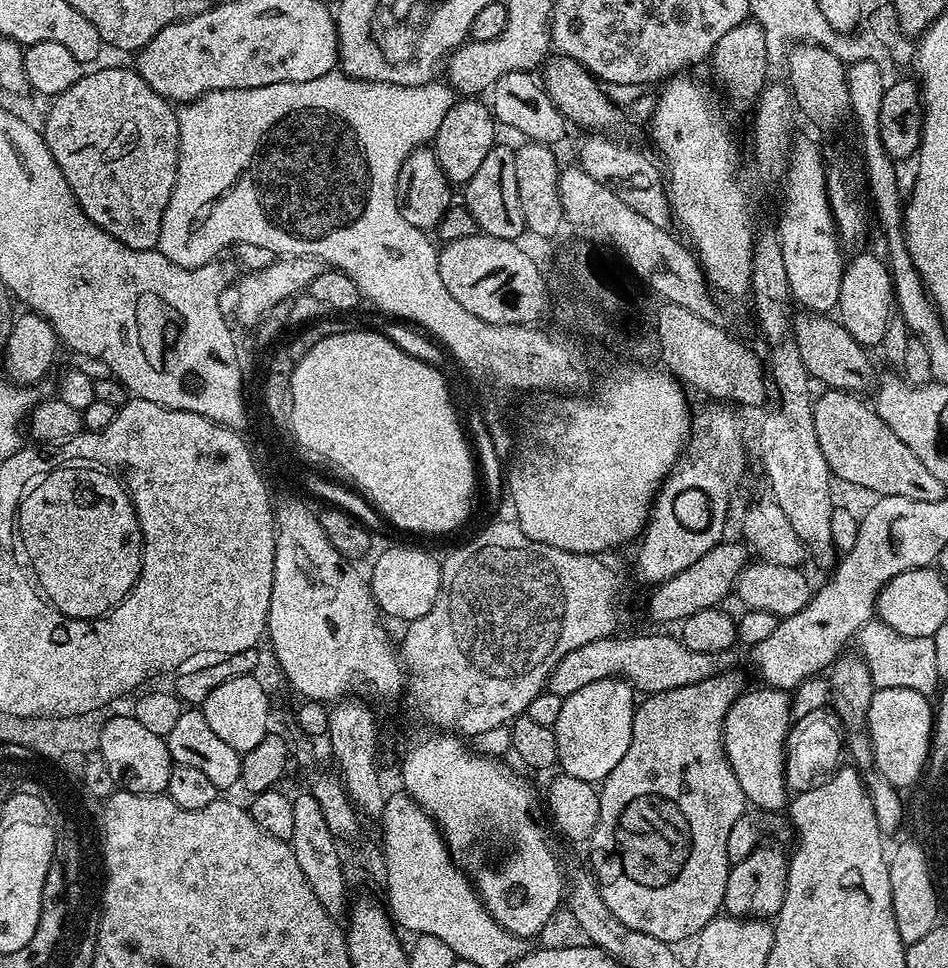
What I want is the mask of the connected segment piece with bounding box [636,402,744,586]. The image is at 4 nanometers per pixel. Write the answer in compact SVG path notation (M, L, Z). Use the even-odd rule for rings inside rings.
M712 402L709 408L704 408L692 416L690 451L677 463L656 493L650 519L639 541L640 553L636 556L636 572L648 586L674 578L674 574L698 562L698 558L702 558L706 550L714 550L714 546L725 539L724 527L728 524L732 491L740 484L740 467L744 464L744 436L740 433L740 420L728 408L731 407L727 403Z

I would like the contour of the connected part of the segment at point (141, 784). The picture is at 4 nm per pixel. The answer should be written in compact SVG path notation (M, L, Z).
M114 717L106 721L100 731L98 751L106 758L110 778L114 778L117 789L134 794L159 796L167 793L170 770L174 763L167 739L151 730L146 730L142 722L132 717Z

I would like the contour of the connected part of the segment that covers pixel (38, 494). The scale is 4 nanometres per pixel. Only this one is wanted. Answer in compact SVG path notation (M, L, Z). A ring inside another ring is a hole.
M61 466L55 468L48 475L43 476L38 482L38 486L34 486L34 490L30 490L30 494L26 494L26 498L20 504L20 511L16 513L15 522L18 529L19 543L21 545L32 544L32 568L30 567L30 572L31 575L35 576L41 593L48 597L52 607L62 614L71 616L73 620L95 620L101 616L107 616L111 609L117 608L128 597L133 586L136 585L136 580L140 576L140 567L144 561L144 539L140 533L140 523L136 517L136 506L132 503L127 488L112 473L87 466ZM100 552L108 552L105 554L104 560L100 557Z

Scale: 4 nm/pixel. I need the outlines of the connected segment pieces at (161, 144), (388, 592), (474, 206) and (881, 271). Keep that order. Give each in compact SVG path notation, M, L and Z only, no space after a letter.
M97 67L93 71L85 71L78 78L78 82L74 82L74 86L70 86L70 90L58 94L49 103L52 105L48 108L48 117L45 118L44 124L42 123L44 141L46 146L50 146L50 154L54 154L54 158L74 194L74 198L78 202L80 209L86 214L86 218L90 218L90 222L94 222L102 230L106 230L106 234L118 238L118 242L122 242L134 250L153 250L160 243L162 214L166 214L166 206L170 202L170 194L174 190L176 171L178 170L180 135L178 134L178 122L176 121L177 109L163 96L159 96L131 67L118 69Z
M400 544L397 548L388 548L372 564L370 587L372 597L376 599L376 607L385 617L393 616L396 620L411 622L427 614L430 606L440 593L441 561L435 560L428 552L420 548L407 548Z
M498 142L486 154L482 166L470 178L468 184L463 185L462 204L468 208L477 223L479 231L485 236L502 238L503 240L519 241L520 235L525 235L524 215L518 199L518 177L514 166L515 151L507 148L504 142Z
M860 250L856 256L847 261L842 274L842 286L838 294L838 321L851 334L860 345L883 345L886 334L886 322L894 315L896 308L896 295L892 289L892 271L887 263L880 260L872 252Z

